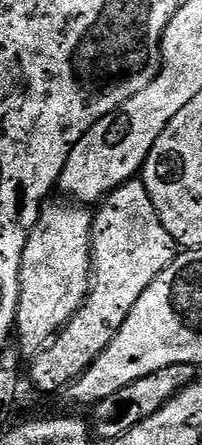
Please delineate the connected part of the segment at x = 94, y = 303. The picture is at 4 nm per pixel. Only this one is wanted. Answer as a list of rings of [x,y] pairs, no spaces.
[[[142,181],[127,182],[98,203],[91,220],[91,291],[83,307],[63,325],[53,341],[30,359],[32,384],[43,394],[55,394],[58,390],[60,393],[73,385],[109,348],[109,340],[129,320],[133,304],[165,272],[176,253],[177,244],[165,232],[165,224],[161,224]]]

